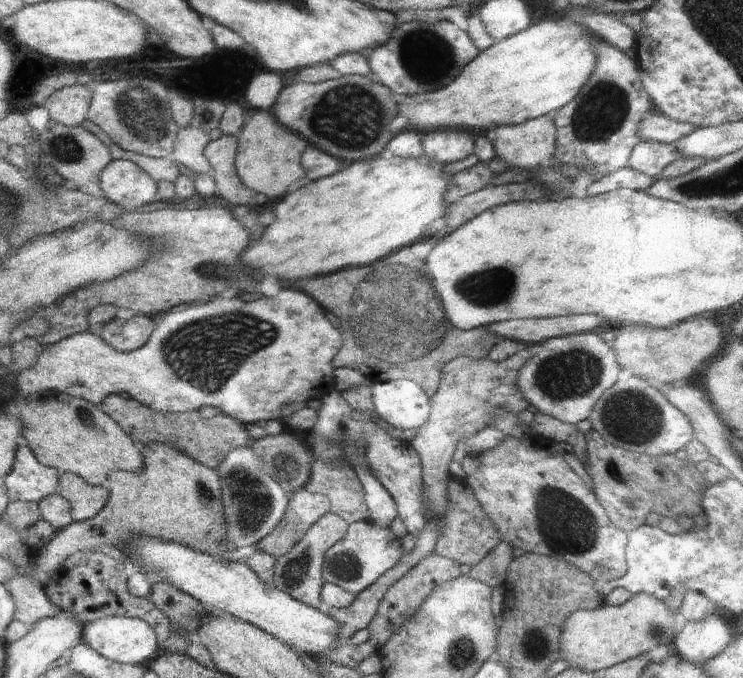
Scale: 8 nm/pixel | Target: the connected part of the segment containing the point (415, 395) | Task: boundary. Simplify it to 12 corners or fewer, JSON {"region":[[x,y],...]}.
{"region":[[410,379],[373,382],[373,410],[420,428],[429,396]]}

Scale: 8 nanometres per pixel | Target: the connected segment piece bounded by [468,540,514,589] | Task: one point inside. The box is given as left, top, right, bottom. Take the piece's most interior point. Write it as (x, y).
(492, 568)

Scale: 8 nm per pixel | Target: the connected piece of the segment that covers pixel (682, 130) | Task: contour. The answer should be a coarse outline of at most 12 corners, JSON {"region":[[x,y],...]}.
{"region":[[654,110],[642,116],[641,141],[670,144],[696,130],[690,122],[664,118]]}

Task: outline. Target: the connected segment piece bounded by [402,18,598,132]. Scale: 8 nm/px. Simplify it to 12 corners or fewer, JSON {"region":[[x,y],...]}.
{"region":[[582,24],[494,41],[402,114],[424,130],[556,112],[596,68]]}

